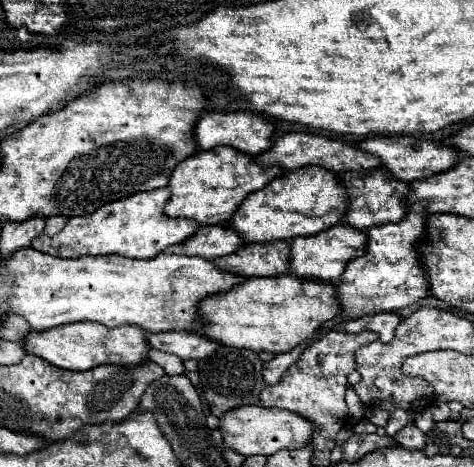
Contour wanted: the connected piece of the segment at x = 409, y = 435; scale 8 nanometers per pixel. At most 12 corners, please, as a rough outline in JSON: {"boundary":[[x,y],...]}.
{"boundary":[[413,423],[395,435],[405,449],[425,449],[427,435]]}

